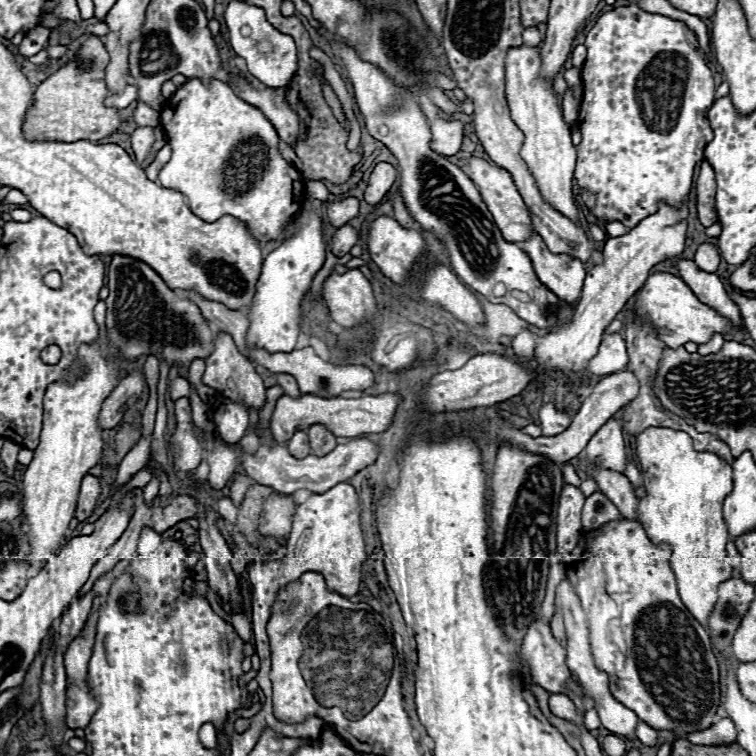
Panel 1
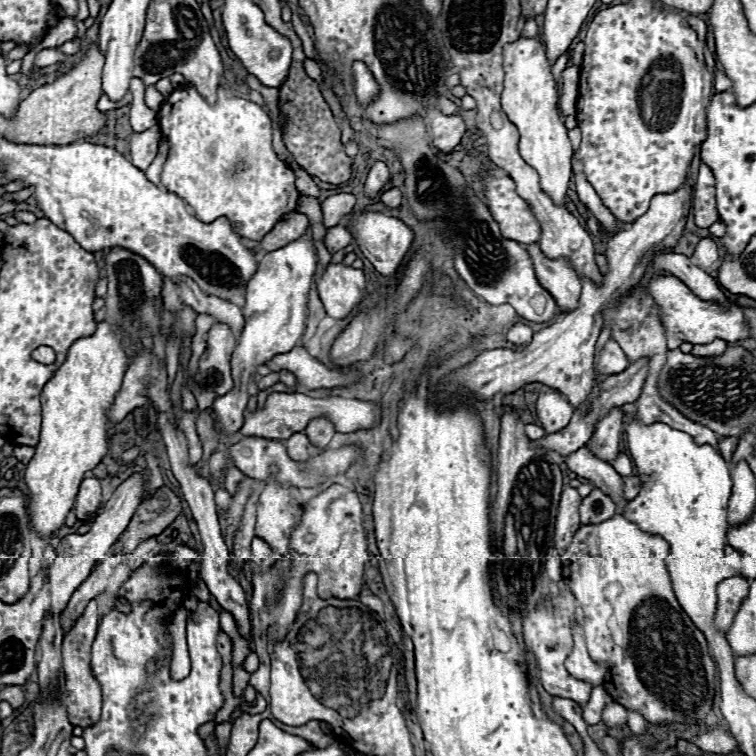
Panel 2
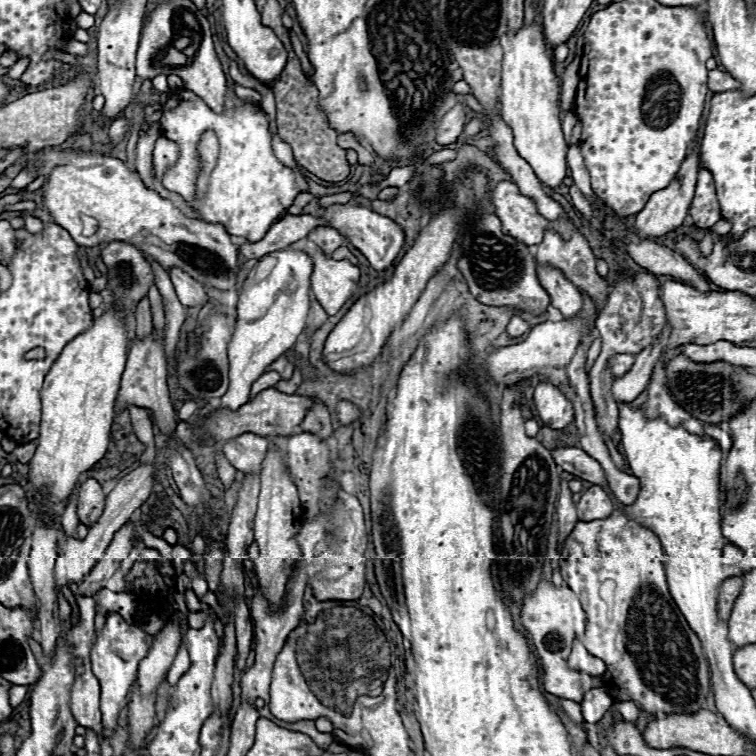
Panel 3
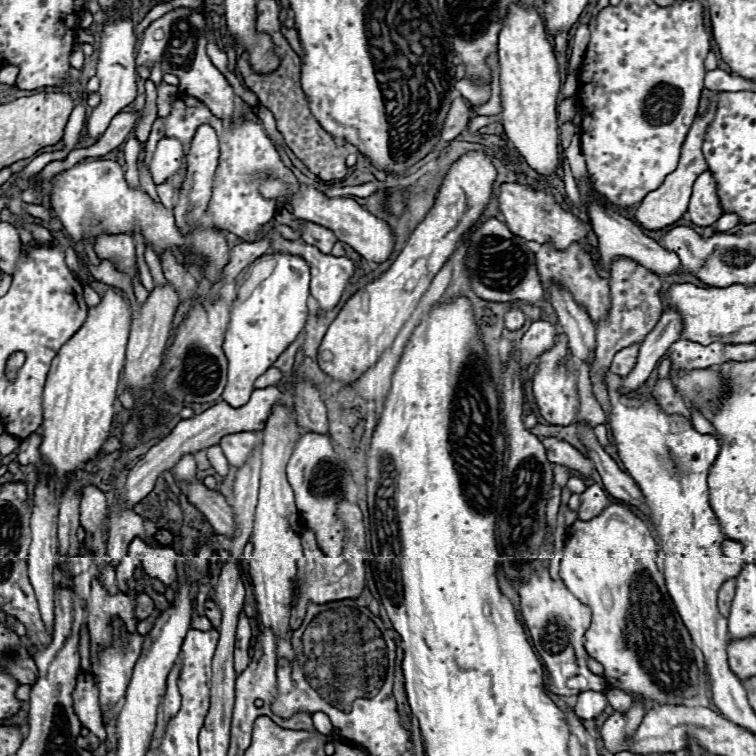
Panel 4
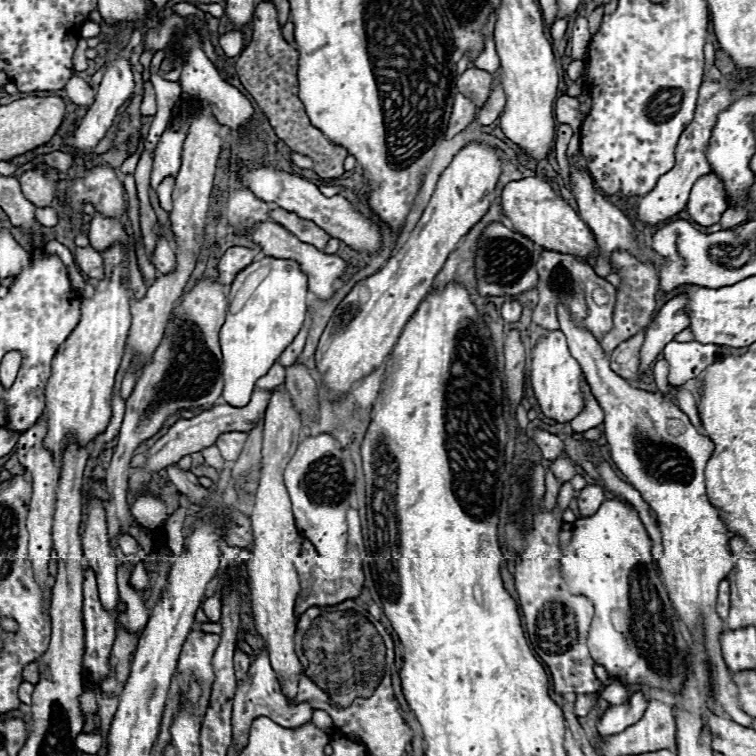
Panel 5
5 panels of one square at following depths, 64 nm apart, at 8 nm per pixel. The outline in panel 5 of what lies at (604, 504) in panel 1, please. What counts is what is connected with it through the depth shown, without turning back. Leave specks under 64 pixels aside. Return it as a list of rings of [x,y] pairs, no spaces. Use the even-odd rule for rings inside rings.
[[[588,484],[578,494],[578,510],[584,518],[592,516],[602,502],[604,502],[604,488],[600,484]]]

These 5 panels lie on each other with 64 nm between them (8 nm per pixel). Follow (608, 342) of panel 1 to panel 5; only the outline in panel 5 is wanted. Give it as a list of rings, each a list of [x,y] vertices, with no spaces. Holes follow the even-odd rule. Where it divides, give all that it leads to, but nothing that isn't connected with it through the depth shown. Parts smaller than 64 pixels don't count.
[[[638,332],[636,338],[630,338],[626,342],[622,342],[612,354],[610,354],[610,362],[612,362],[612,370],[616,374],[620,374],[624,380],[630,382],[640,382],[644,376],[640,370],[640,348],[644,342],[644,332]]]

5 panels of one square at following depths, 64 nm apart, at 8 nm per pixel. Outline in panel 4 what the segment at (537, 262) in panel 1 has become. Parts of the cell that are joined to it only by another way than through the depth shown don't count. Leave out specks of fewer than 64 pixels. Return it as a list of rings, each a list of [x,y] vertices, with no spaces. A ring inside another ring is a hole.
[[[562,286],[552,288],[552,306],[558,314],[558,324],[562,332],[568,336],[568,348],[572,356],[580,358],[582,362],[594,364],[592,350],[596,348],[596,330],[590,316],[572,300],[570,292]]]

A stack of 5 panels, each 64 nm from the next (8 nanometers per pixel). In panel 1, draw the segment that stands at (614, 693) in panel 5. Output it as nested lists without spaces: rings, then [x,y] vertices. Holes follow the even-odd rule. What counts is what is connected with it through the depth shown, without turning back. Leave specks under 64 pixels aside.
[[[638,720],[638,724],[636,724],[636,736],[638,736],[638,740],[644,746],[654,746],[656,744],[656,738],[658,738],[656,730],[650,728],[650,726],[646,726],[646,722],[642,722],[642,720]]]

